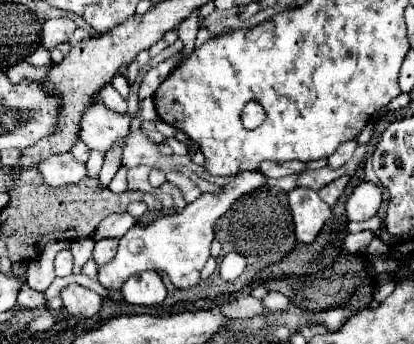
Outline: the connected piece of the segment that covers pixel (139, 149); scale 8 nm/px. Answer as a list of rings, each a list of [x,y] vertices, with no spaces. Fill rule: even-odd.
[[[130,130],[128,142],[123,150],[122,165],[127,169],[145,164],[147,166],[164,166],[178,170],[180,164],[190,161],[187,156],[164,156],[160,154],[158,146],[150,142],[140,130]]]

